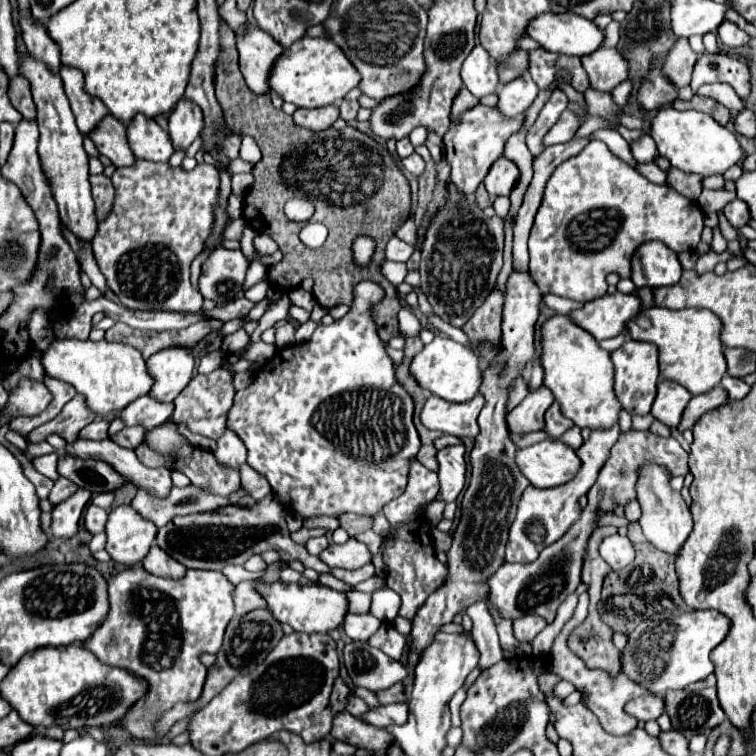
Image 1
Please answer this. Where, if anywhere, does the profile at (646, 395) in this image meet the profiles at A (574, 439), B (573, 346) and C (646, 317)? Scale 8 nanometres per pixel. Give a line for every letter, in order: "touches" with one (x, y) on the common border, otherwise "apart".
A: apart
B: touches (613, 382)
C: touches (654, 346)

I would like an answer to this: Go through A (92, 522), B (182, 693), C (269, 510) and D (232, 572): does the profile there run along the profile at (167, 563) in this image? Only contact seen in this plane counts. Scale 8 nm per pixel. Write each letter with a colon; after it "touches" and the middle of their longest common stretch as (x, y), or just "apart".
A: apart
B: touches (162, 576)
C: touches (171, 556)
D: apart

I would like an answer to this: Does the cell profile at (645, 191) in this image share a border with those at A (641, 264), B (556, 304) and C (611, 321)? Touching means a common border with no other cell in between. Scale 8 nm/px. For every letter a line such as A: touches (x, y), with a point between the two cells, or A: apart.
A: touches (645, 242)
B: touches (563, 297)
C: touches (595, 297)

